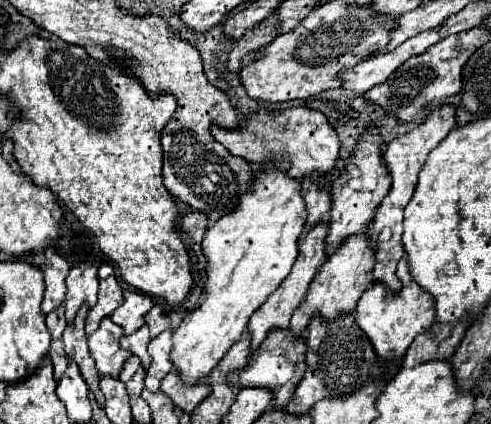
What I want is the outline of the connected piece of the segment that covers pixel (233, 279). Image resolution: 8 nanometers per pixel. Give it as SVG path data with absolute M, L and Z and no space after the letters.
M267 167L257 175L251 191L241 197L239 207L207 229L201 243L207 259L207 281L197 305L173 331L171 363L183 383L209 383L213 367L241 339L249 317L289 275L305 217L299 181L287 177L285 167Z

